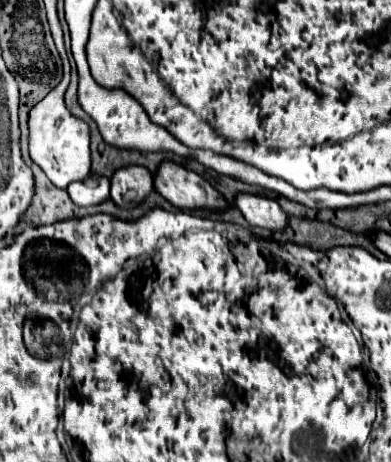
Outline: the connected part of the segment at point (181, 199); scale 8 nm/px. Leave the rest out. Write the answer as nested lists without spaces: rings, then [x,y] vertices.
[[[174,161],[158,165],[154,187],[178,209],[226,209],[226,201],[204,177]]]

